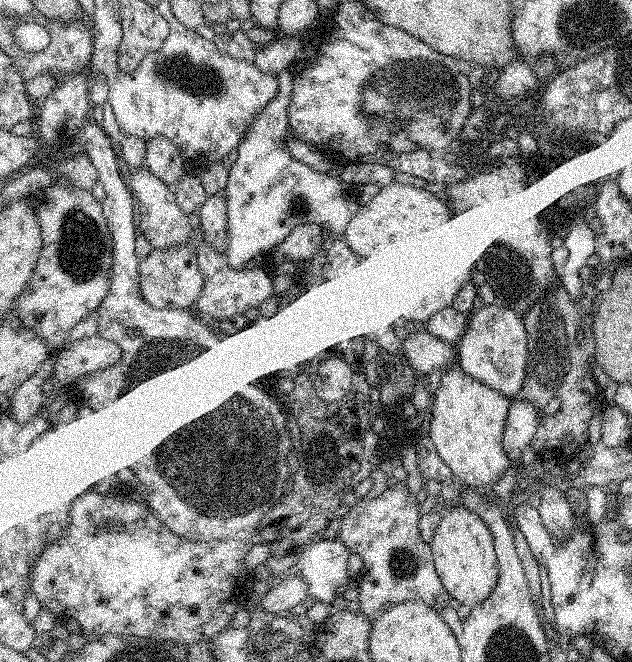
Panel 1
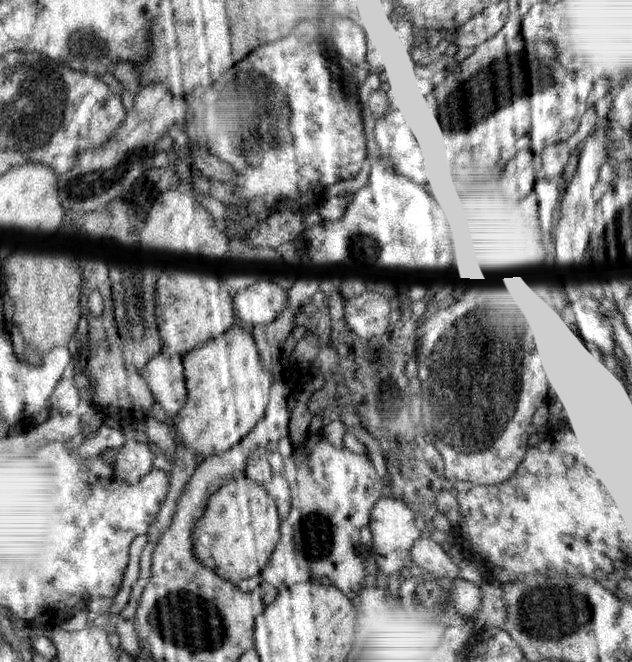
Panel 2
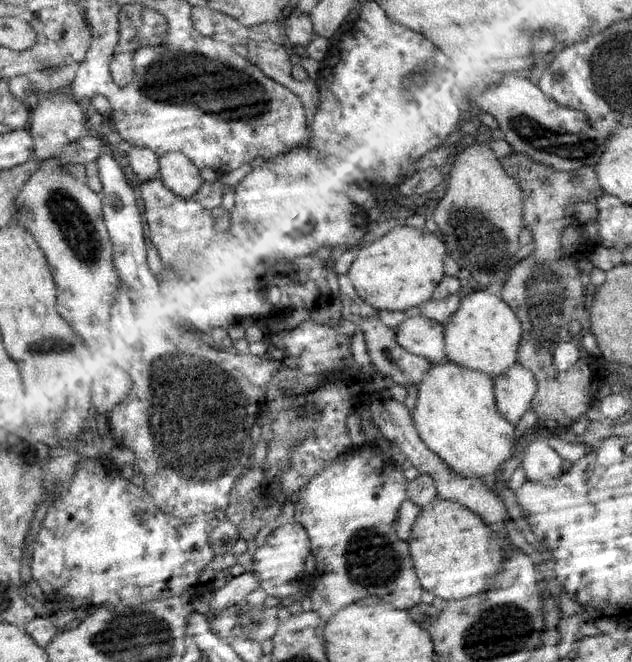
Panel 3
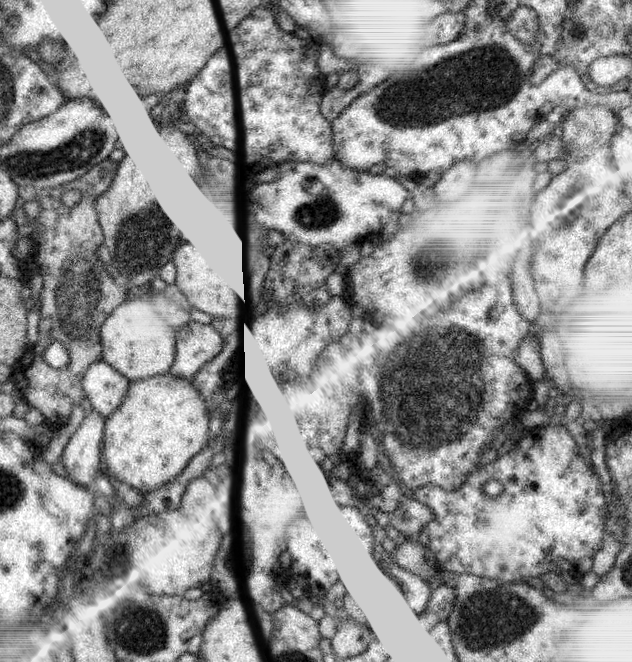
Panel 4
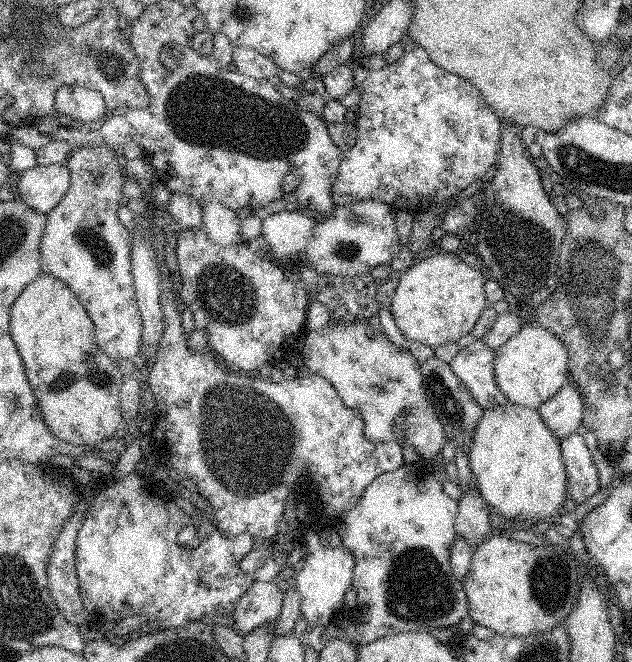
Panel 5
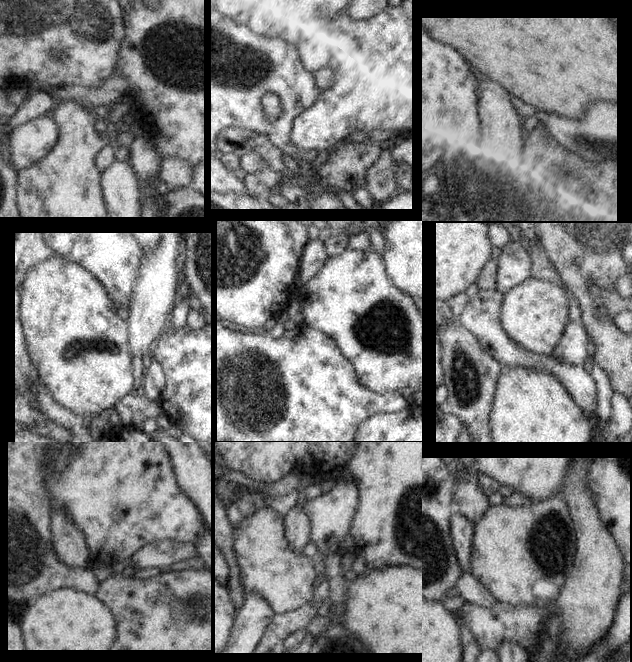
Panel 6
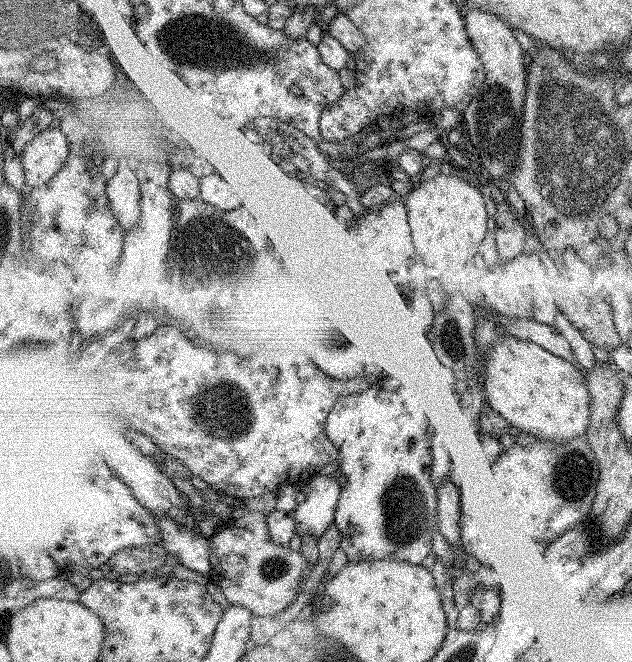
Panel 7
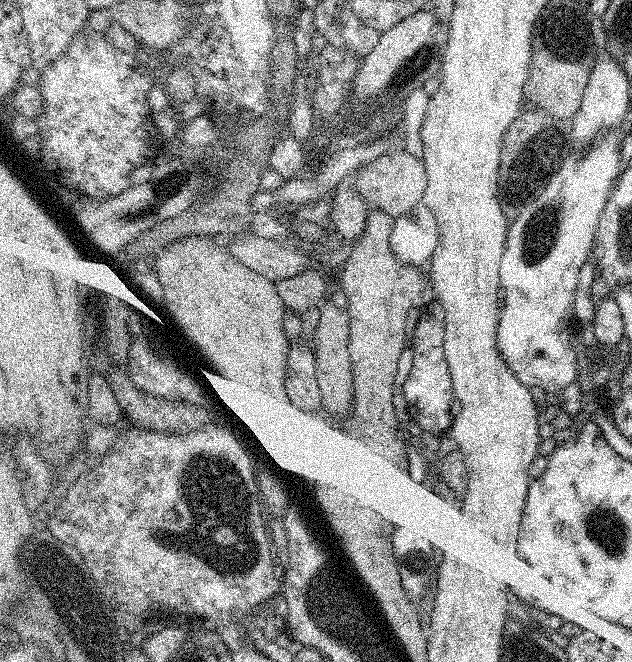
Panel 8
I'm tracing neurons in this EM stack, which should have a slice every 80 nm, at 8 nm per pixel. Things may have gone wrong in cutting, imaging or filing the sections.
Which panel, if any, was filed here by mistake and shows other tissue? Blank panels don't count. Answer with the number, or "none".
8

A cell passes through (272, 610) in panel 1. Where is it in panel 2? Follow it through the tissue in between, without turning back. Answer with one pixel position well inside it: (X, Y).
(423, 553)

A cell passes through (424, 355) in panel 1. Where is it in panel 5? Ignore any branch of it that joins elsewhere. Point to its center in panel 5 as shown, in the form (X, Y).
(474, 366)

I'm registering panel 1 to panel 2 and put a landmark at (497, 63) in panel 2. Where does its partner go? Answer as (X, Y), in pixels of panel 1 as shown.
(183, 51)

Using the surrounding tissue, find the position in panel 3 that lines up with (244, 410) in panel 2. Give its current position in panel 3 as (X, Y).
(434, 429)

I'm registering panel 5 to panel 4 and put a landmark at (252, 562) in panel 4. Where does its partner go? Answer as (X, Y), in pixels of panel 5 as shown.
(385, 597)

